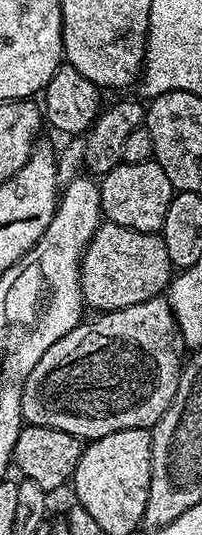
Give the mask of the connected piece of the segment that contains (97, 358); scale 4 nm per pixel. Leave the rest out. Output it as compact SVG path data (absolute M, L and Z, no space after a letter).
M160 295L92 317L57 339L29 371L21 395L24 422L69 431L87 443L117 431L150 430L173 403L185 364L183 336L170 300Z

